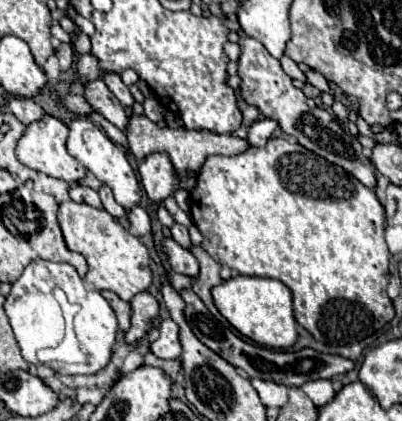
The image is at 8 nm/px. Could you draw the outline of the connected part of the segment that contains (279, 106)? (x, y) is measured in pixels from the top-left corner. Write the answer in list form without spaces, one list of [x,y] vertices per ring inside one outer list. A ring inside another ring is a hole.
[[[242,37],[238,41],[238,45],[242,49],[242,55],[238,61],[238,75],[242,77],[240,91],[242,91],[242,97],[246,99],[246,103],[256,105],[262,111],[262,115],[278,121],[280,129],[284,133],[296,137],[300,145],[304,145],[312,153],[324,157],[326,161],[340,165],[346,173],[354,175],[360,183],[364,183],[368,189],[374,191],[376,175],[372,171],[372,163],[370,163],[364,147],[360,145],[360,141],[354,135],[350,135],[348,131],[344,131],[328,111],[318,109],[318,107],[314,111],[310,111],[302,89],[296,89],[292,85],[292,79],[284,73],[280,61],[274,59],[260,41],[256,41],[252,37]]]

